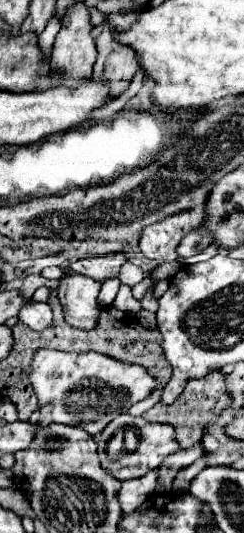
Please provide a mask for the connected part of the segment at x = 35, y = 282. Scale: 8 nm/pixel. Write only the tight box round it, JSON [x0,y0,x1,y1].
[20,274,60,301]

